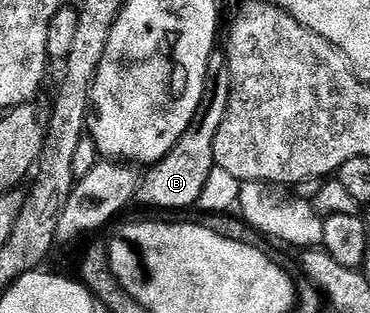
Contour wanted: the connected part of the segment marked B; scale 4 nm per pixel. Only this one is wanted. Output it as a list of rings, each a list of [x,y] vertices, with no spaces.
[[[217,48],[210,52],[206,84],[202,88],[202,100],[198,104],[198,112],[194,112],[194,120],[188,131],[178,140],[178,144],[169,154],[155,163],[148,176],[139,183],[138,202],[144,206],[153,206],[156,210],[188,210],[195,207],[202,196],[202,187],[210,177],[214,160],[214,136],[218,136],[218,128],[222,128],[222,120],[226,116],[226,108],[230,104],[230,88],[232,77],[228,67],[228,55]]]

